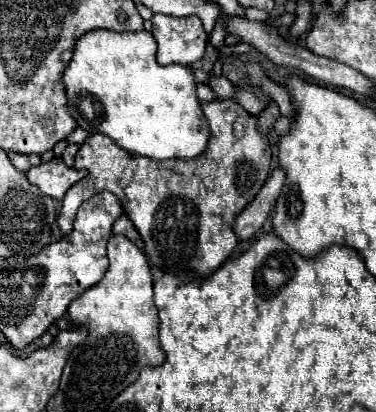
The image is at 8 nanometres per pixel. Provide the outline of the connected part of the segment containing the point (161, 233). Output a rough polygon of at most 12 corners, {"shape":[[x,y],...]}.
{"shape":[[231,99],[203,101],[193,159],[131,155],[89,135],[63,197],[71,233],[107,189],[147,259],[211,275],[259,193],[271,147]]}

